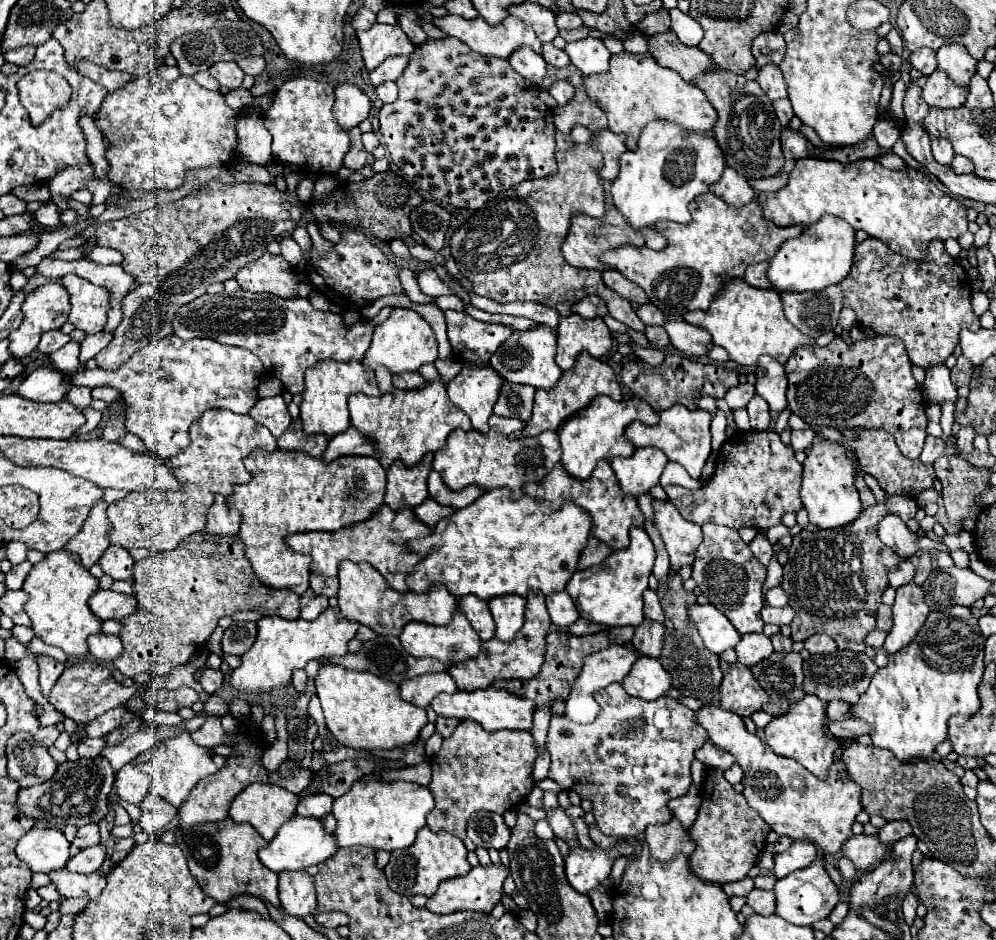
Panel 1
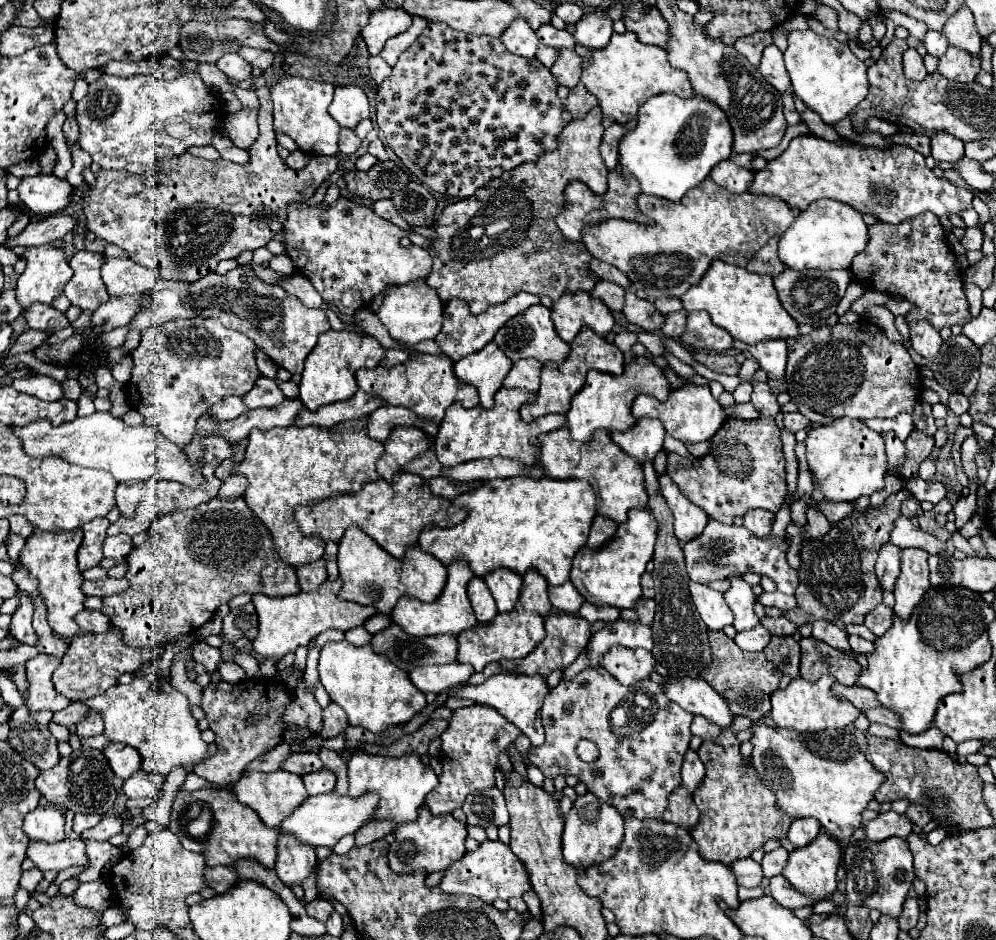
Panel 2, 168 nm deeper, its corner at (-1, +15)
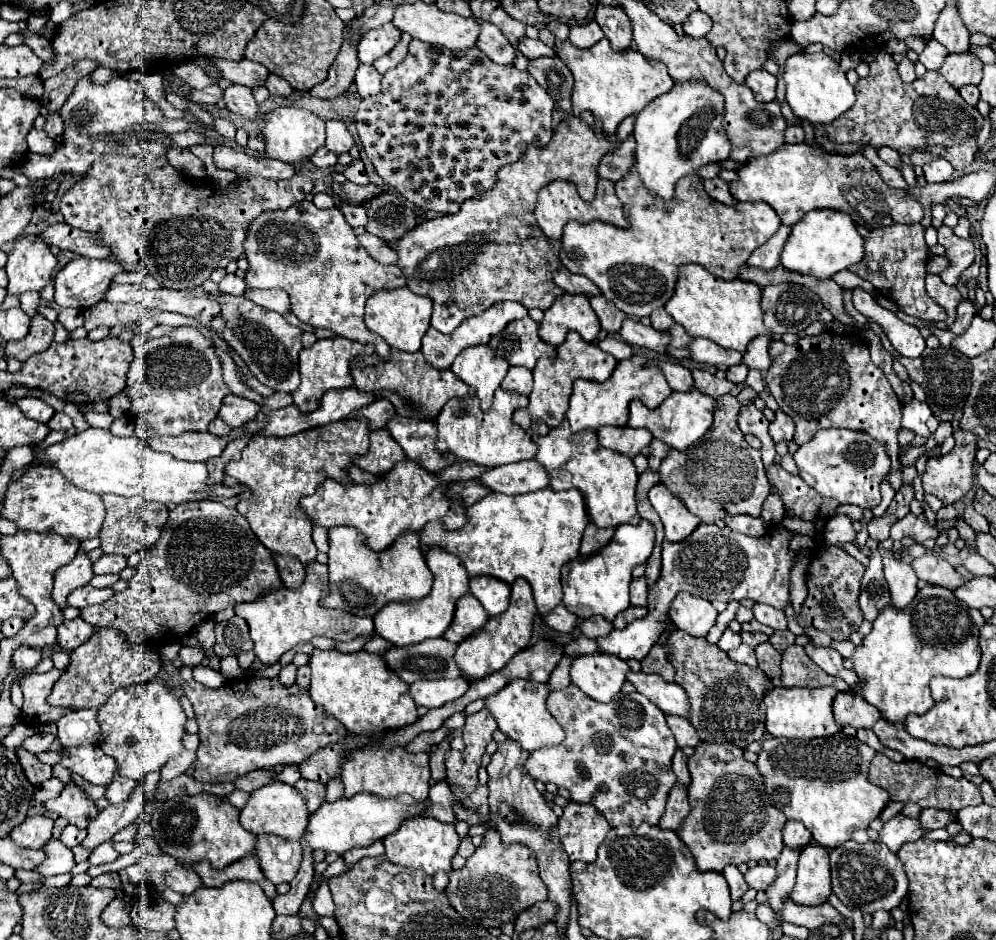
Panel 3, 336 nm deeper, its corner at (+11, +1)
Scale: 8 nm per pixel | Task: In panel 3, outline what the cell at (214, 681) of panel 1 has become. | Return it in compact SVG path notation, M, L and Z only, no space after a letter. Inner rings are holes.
M182 646L178 656L180 656L182 664L186 664L186 666L198 666L202 662L202 658L204 658L204 652L200 648L196 648L196 646Z

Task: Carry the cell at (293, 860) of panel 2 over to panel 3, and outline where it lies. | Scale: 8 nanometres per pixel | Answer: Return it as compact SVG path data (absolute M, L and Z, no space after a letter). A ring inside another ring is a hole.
M260 834L256 842L256 856L264 876L274 884L292 882L302 862L300 842L278 838L274 834Z

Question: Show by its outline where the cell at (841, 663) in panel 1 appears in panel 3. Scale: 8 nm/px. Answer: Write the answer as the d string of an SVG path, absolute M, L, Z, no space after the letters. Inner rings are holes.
M790 646L782 652L782 684L786 688L792 686L836 686L840 692L848 692L848 684L842 678L828 676L824 670L820 670L804 652L800 646Z

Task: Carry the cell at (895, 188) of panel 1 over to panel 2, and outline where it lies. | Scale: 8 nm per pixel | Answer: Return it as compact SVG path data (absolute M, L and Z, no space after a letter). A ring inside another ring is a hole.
M798 136L778 158L754 174L752 194L778 196L792 208L806 210L810 202L832 198L850 204L862 214L872 214L880 222L900 224L918 214L932 212L938 218L964 212L972 204L972 192L958 188L946 178L934 176L924 164L924 156L908 146L890 146L884 150L854 144L832 144L816 136Z

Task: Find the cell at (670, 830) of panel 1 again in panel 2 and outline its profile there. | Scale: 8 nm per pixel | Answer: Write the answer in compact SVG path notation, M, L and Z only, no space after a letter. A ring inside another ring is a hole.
M680 786L676 792L672 792L670 796L670 804L662 814L664 822L670 824L678 824L686 830L692 830L698 824L698 808L692 802L692 796L688 796L688 792L684 792L684 788Z

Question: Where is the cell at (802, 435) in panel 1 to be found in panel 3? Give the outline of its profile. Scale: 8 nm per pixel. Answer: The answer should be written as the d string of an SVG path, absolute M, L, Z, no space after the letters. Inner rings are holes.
M776 410L776 416L770 422L770 436L772 436L774 442L780 442L780 440L788 440L790 442L792 440L792 436L794 436L794 422L792 422L792 418L786 412Z

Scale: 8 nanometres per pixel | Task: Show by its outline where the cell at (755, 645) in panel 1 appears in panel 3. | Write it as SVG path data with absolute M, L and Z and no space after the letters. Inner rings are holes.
M740 644L738 648L730 650L728 656L730 656L730 660L734 660L734 662L738 662L738 664L746 664L746 666L752 666L752 668L758 666L756 656L754 656L754 650L752 650L750 646L746 646L746 644Z

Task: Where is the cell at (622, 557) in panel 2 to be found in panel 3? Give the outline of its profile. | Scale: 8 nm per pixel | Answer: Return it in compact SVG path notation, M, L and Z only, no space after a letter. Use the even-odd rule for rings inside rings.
M640 520L638 526L622 524L616 528L614 538L604 550L598 550L590 556L578 556L562 568L562 588L564 588L564 606L578 618L604 616L614 620L624 608L630 606L628 584L632 580L632 568L650 558L654 548L654 526L648 520Z

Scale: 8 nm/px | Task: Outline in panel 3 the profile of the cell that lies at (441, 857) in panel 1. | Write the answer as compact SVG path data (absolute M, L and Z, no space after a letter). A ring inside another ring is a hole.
M414 818L414 820L404 822L404 826L400 826L400 830L396 830L394 834L388 834L388 838L384 838L382 842L386 846L386 856L390 862L418 868L434 876L438 870L444 870L444 872L452 870L450 862L454 854L458 852L462 838L458 836L454 824L446 824L436 818Z

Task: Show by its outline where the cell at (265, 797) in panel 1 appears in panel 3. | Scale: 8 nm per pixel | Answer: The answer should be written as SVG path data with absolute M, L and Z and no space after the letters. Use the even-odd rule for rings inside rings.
M272 782L250 794L246 808L240 810L240 824L256 836L258 834L276 834L288 840L300 840L300 836L306 830L308 816L310 812L306 808L306 800L298 794L294 786L284 784L284 782Z

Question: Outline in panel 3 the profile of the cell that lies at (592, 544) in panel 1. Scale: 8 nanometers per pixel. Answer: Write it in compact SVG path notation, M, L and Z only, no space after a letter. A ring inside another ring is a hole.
M588 524L588 528L584 530L584 538L582 538L582 548L580 548L580 554L588 556L600 548L604 548L614 536L614 530L612 528L598 528L596 524Z

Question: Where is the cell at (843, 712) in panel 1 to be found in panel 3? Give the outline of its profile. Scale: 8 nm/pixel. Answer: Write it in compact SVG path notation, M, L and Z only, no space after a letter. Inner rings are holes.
M840 692L834 702L834 718L840 726L850 724L854 728L872 728L880 718L880 712L858 694Z

